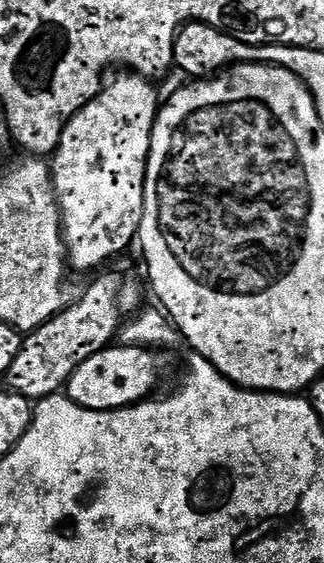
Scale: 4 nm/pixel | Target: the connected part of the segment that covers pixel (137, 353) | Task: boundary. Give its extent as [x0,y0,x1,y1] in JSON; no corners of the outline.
[66,345,164,411]

